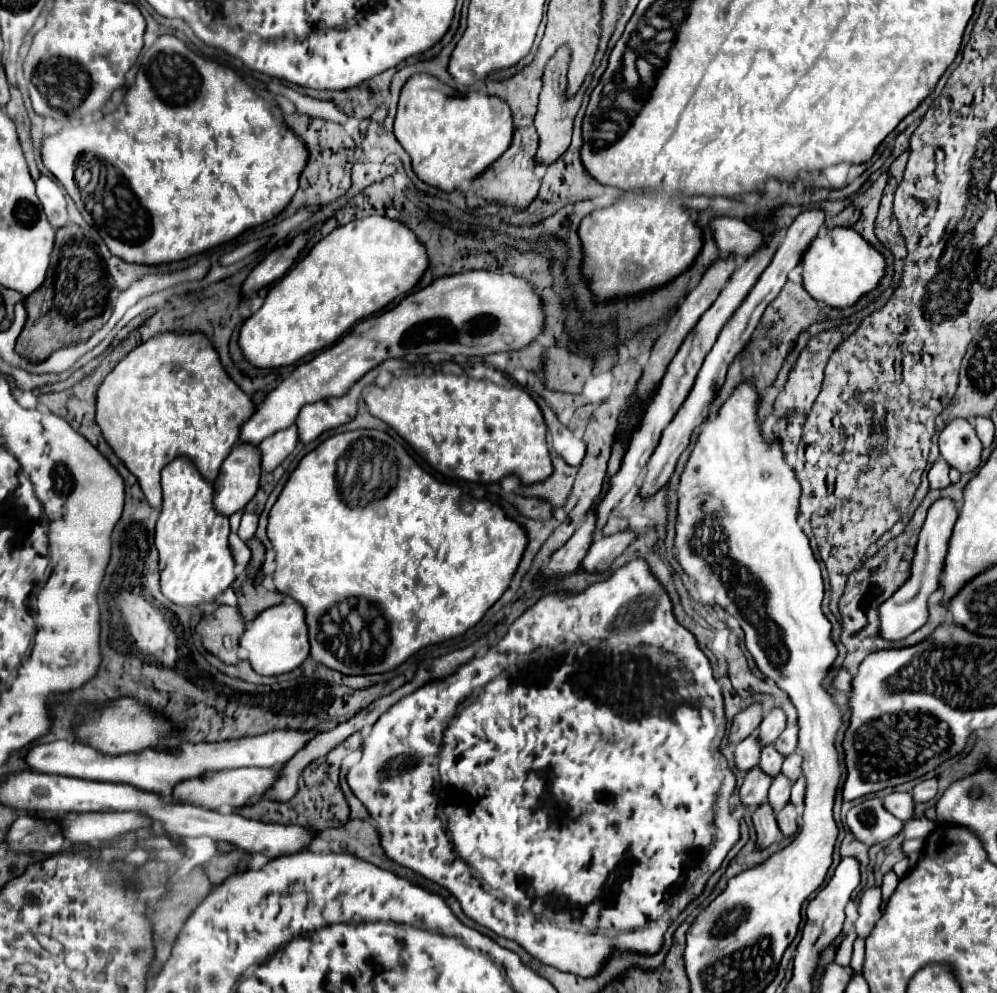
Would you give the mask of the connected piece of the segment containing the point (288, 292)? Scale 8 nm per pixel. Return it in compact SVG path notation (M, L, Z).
M385 216L353 220L319 240L303 260L299 260L275 286L269 288L263 306L243 322L237 340L239 348L245 360L255 368L291 366L307 354L335 344L359 320L379 312L395 298L405 296L417 284L425 268L425 248L417 242L415 234L407 226Z

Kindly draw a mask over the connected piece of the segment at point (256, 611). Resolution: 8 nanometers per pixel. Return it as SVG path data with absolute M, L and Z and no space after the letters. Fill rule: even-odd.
M257 538L249 540L249 546L253 550L253 560L249 562L247 570L243 574L239 574L239 578L233 584L233 590L239 596L239 610L241 610L241 616L243 616L245 622L255 620L265 608L275 606L275 604L283 602L283 598L285 598L281 592L265 590L263 584L253 578L261 570L265 548Z

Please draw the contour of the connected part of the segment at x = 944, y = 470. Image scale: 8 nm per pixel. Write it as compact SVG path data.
M939 458L933 468L929 470L929 484L931 484L931 490L943 490L947 488L951 482L949 482L949 464Z

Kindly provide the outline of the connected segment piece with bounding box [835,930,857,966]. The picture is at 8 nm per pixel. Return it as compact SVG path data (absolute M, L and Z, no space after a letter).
M855 930L847 932L847 936L843 938L843 942L839 944L839 948L837 948L837 952L835 952L835 962L837 962L837 964L841 964L841 966L849 966L855 938L857 938L857 932L855 932Z

